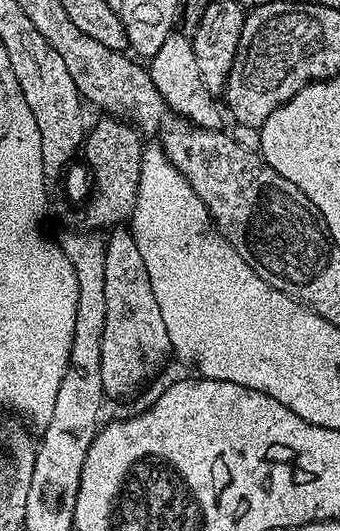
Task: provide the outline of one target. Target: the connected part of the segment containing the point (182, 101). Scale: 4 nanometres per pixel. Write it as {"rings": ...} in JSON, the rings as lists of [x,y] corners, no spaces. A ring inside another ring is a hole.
{"rings":[[[172,31],[169,39],[161,43],[161,51],[157,51],[157,55],[149,59],[149,72],[157,91],[163,96],[172,113],[186,117],[191,124],[199,125],[202,129],[219,129],[222,126],[224,114],[221,112],[220,102],[218,105],[215,102],[218,100],[212,93],[205,91],[205,83],[201,83],[201,71],[197,67],[197,55],[193,55],[191,38]]]}

